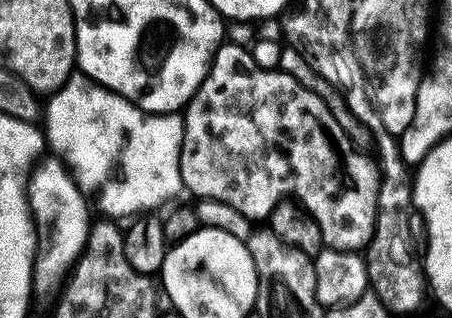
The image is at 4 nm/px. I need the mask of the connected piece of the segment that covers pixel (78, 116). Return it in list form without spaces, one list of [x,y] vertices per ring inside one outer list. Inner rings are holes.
[[[74,73],[63,87],[48,96],[43,113],[43,134],[51,151],[53,147],[52,154],[68,166],[79,189],[86,197],[91,197],[102,216],[118,217],[123,211],[141,213],[152,203],[161,203],[172,195],[182,194],[181,146],[185,120],[180,114],[155,115],[119,93],[99,86],[86,75]]]

